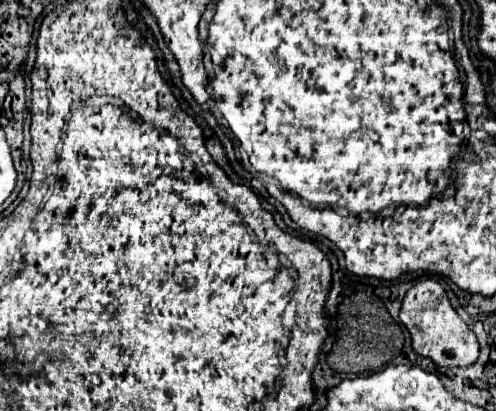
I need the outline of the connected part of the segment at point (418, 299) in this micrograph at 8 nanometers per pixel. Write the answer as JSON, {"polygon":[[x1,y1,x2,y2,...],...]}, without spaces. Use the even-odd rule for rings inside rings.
{"polygon":[[426,279,413,286,401,306,401,320,411,332,413,350,419,356,433,360,437,366,469,366,479,356,479,342,475,334,467,328,467,324,459,318,459,314,449,304,444,287,434,279]]}

